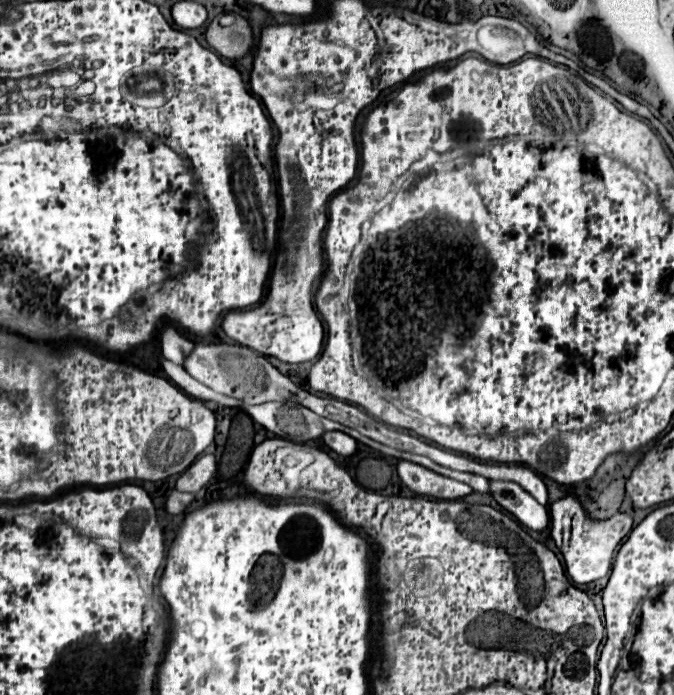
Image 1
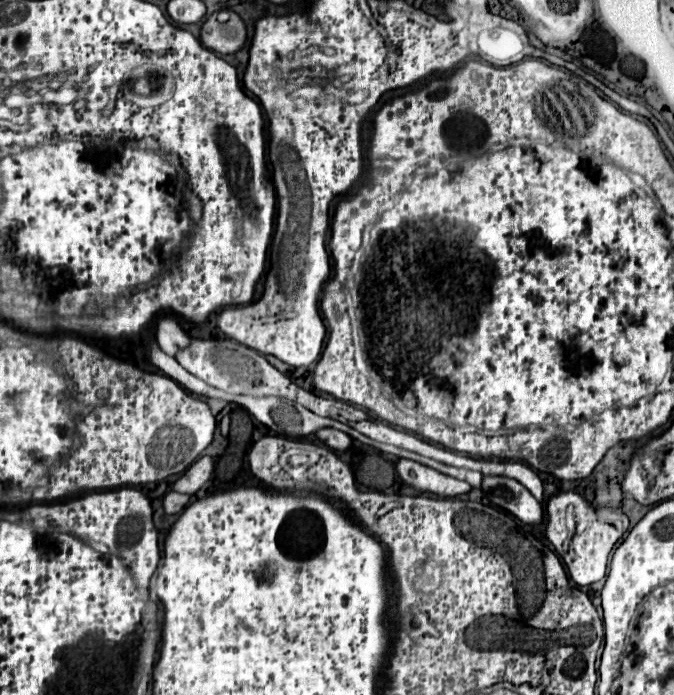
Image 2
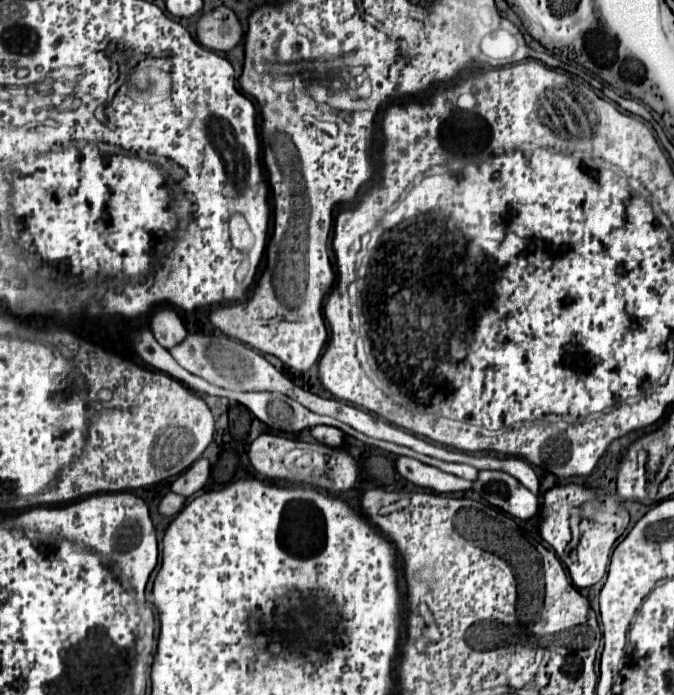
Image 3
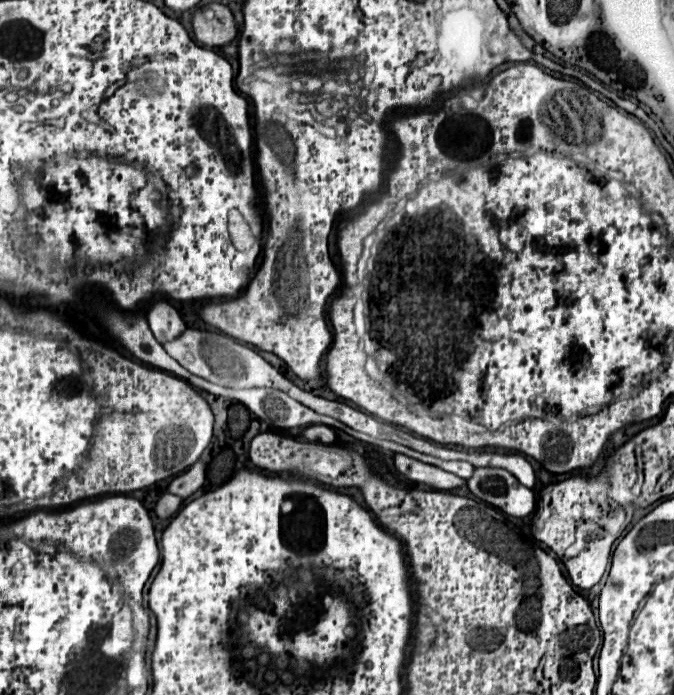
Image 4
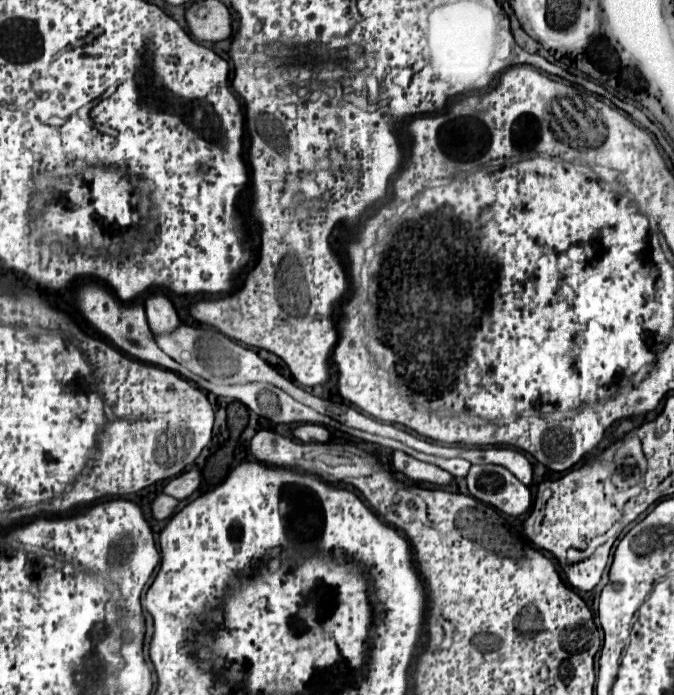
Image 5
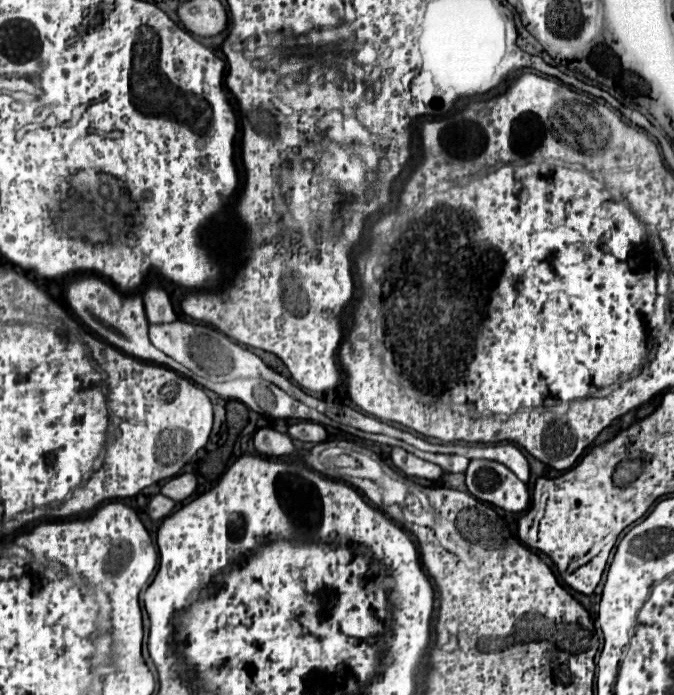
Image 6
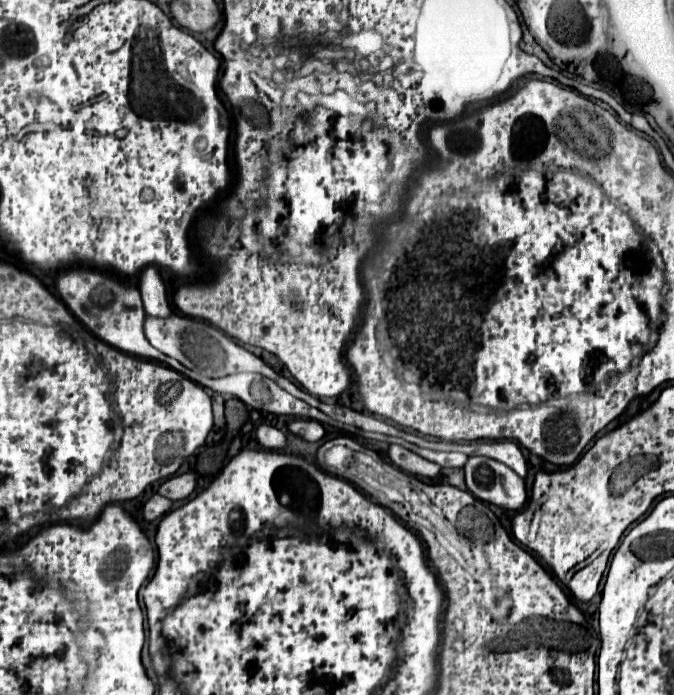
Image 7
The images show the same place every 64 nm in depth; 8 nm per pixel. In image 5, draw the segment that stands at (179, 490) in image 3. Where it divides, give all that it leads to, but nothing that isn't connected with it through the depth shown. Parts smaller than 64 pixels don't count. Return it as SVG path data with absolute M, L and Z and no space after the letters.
M194 468L194 470L190 470L190 472L178 476L176 480L168 482L168 484L164 486L164 494L172 496L172 498L176 498L176 500L184 500L184 498L188 498L198 486L200 486L200 470Z

